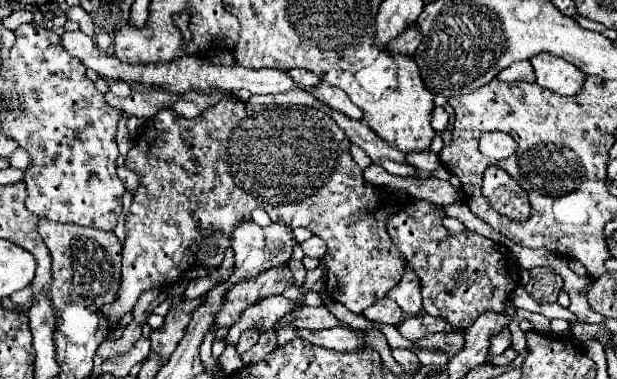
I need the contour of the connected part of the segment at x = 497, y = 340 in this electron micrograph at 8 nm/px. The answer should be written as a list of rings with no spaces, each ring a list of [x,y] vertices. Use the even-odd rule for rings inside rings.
[[[503,328],[499,334],[495,334],[495,336],[491,338],[489,354],[491,354],[491,356],[495,356],[495,354],[503,354],[509,346],[511,346],[511,334],[509,334],[509,328]]]

